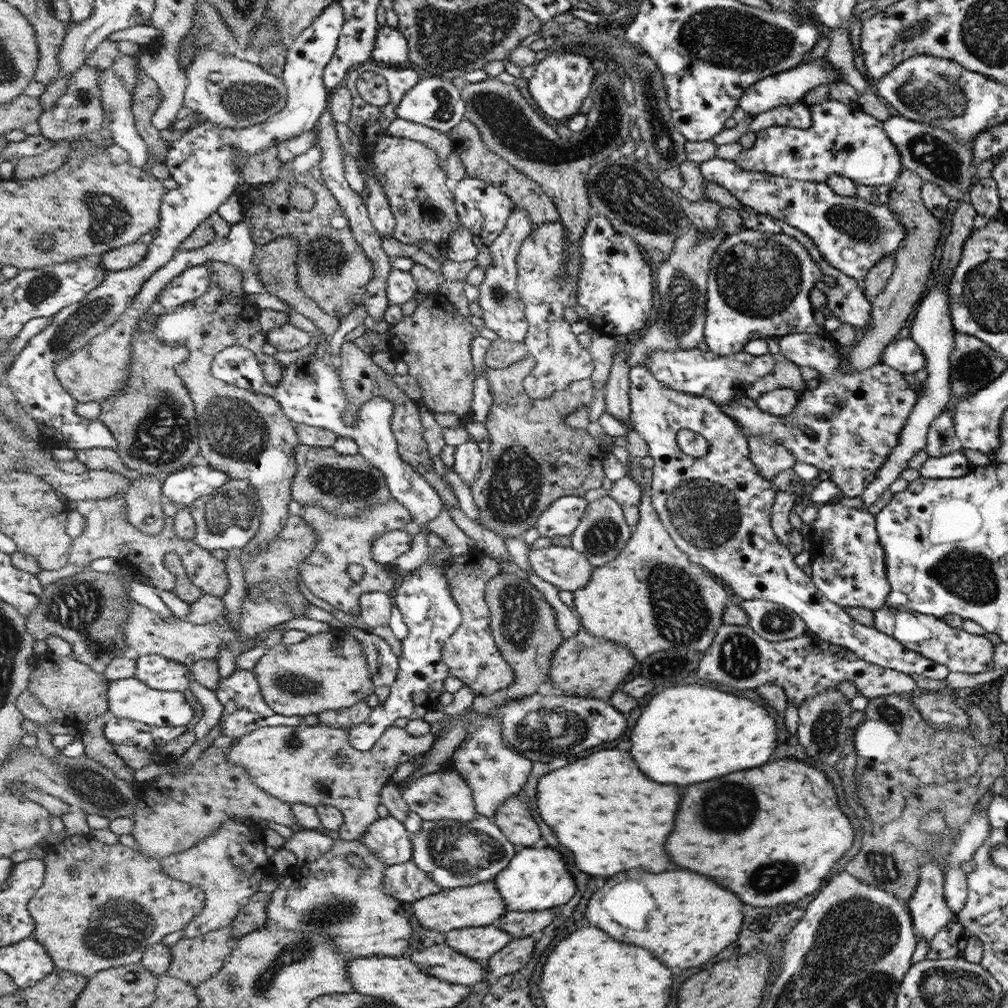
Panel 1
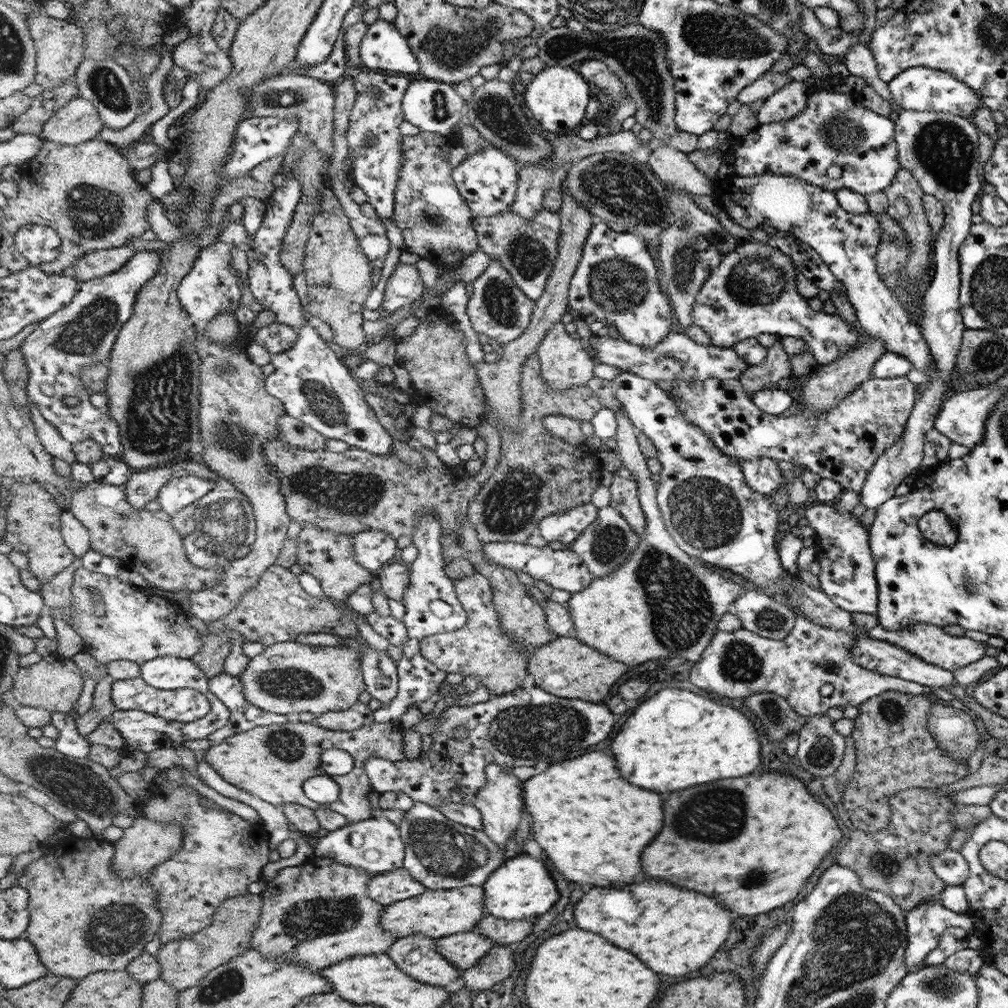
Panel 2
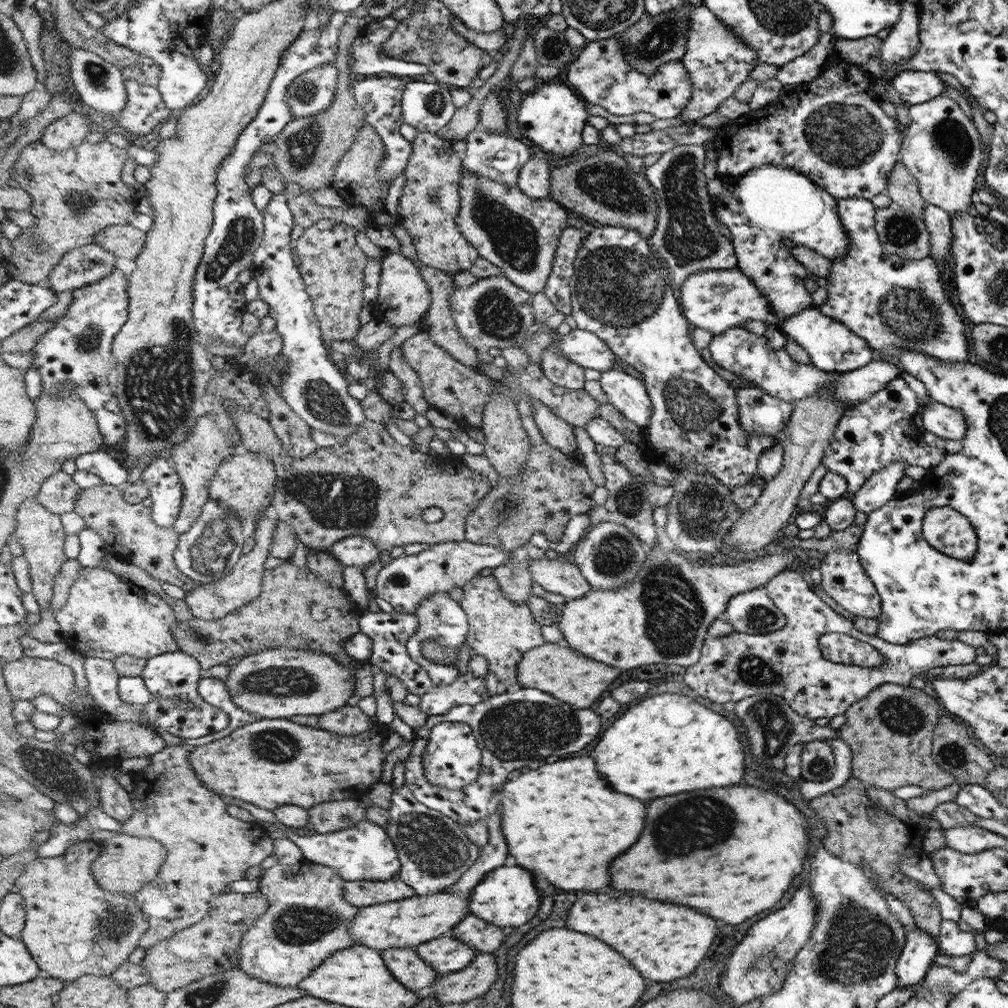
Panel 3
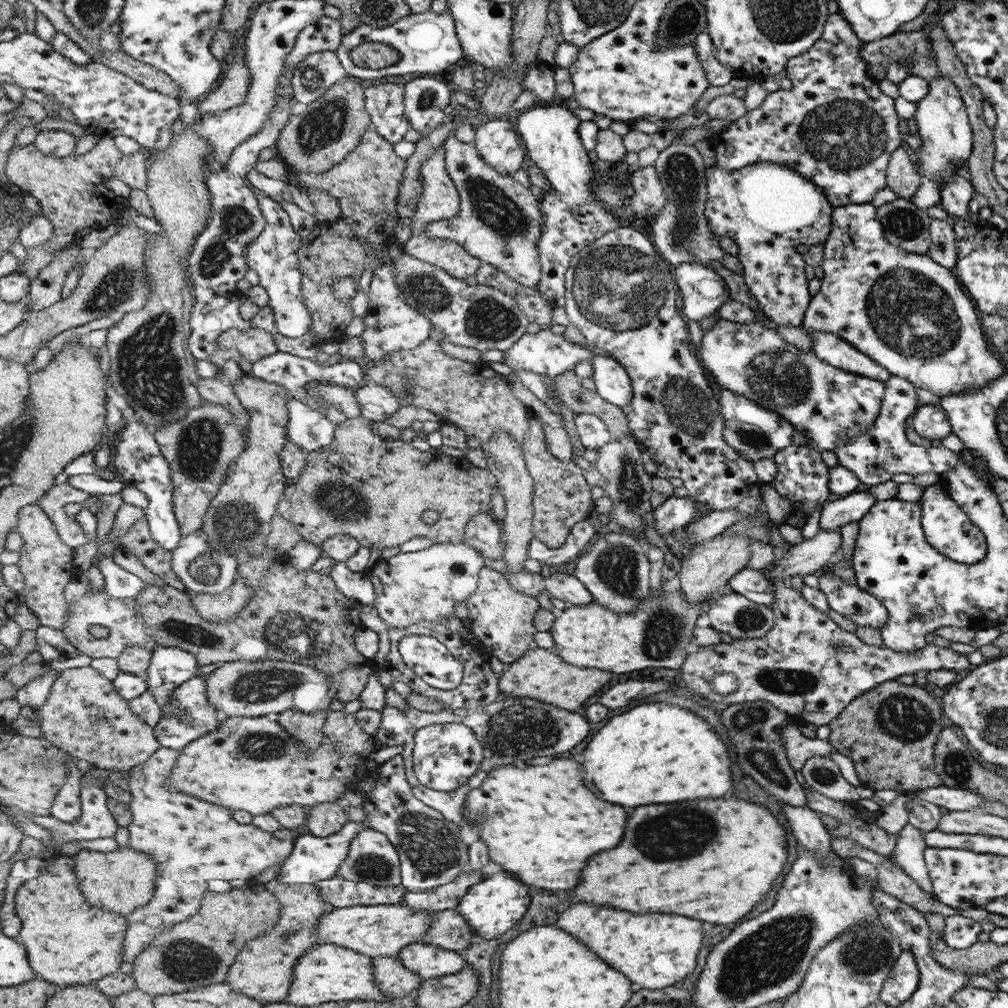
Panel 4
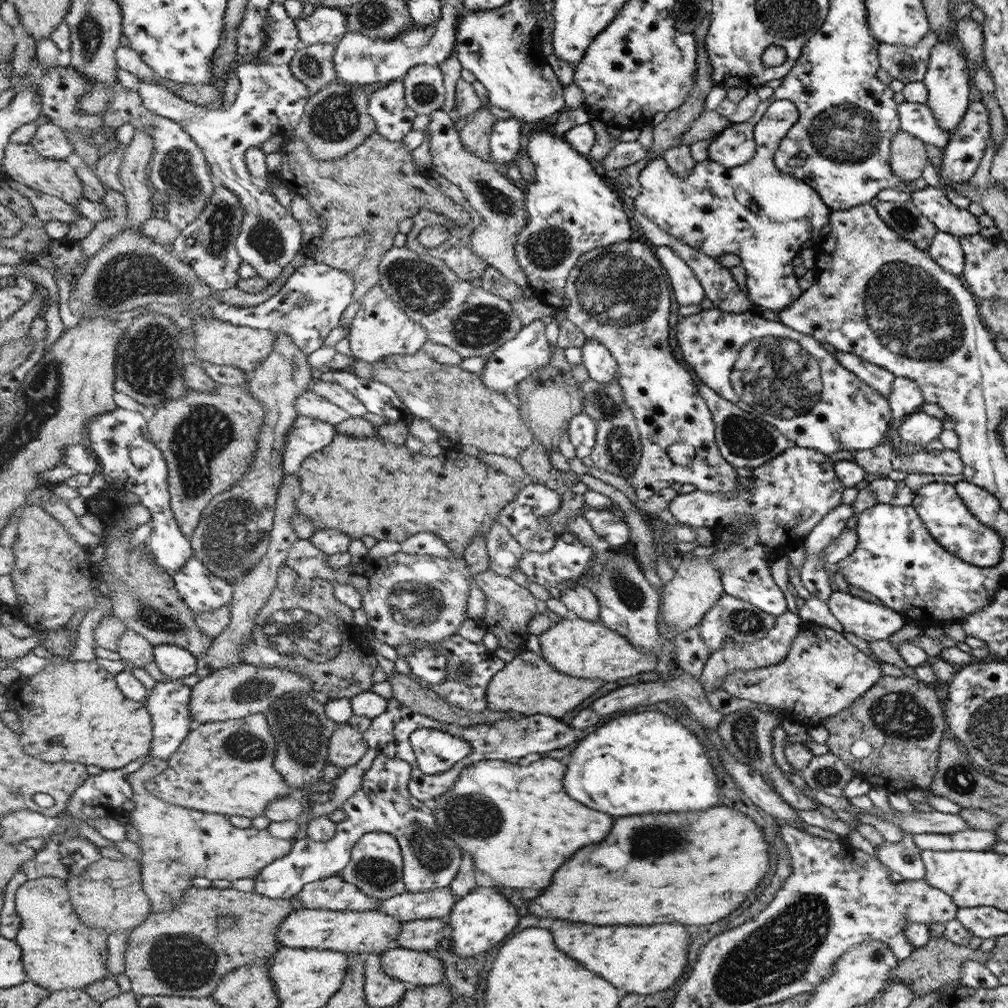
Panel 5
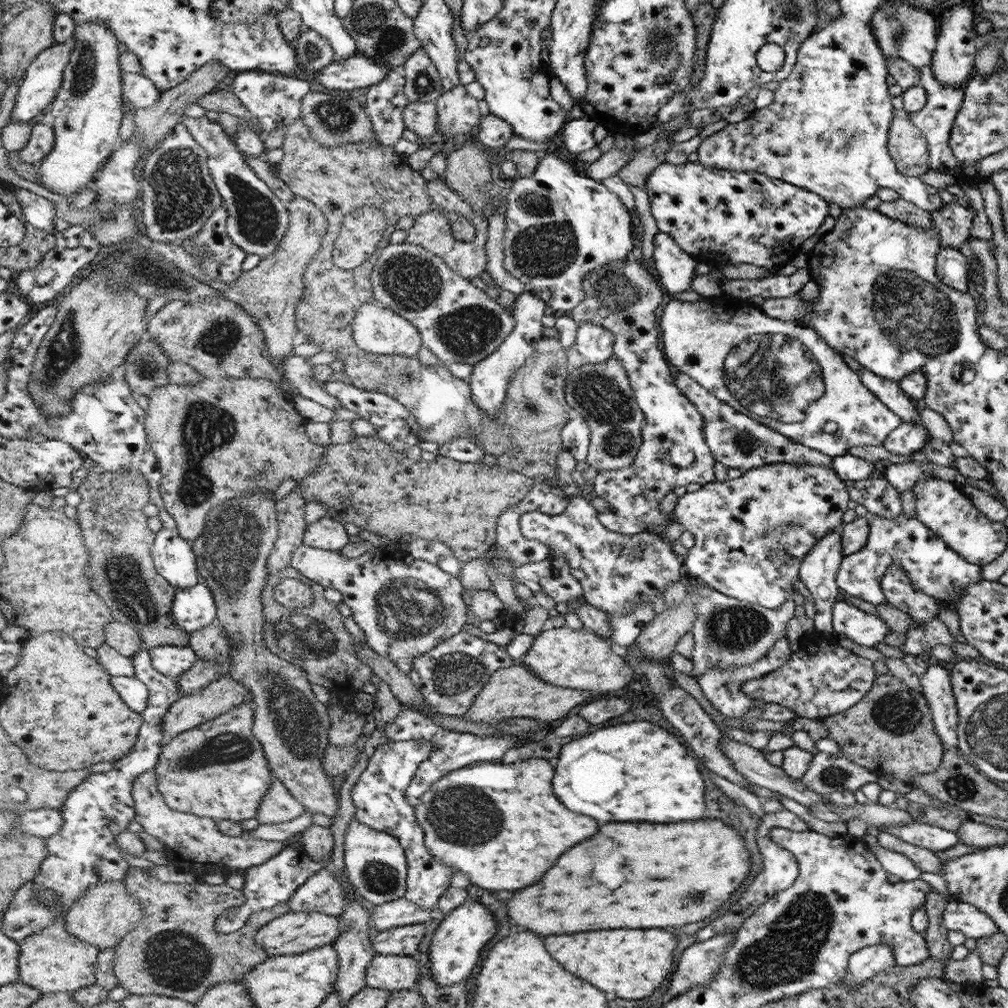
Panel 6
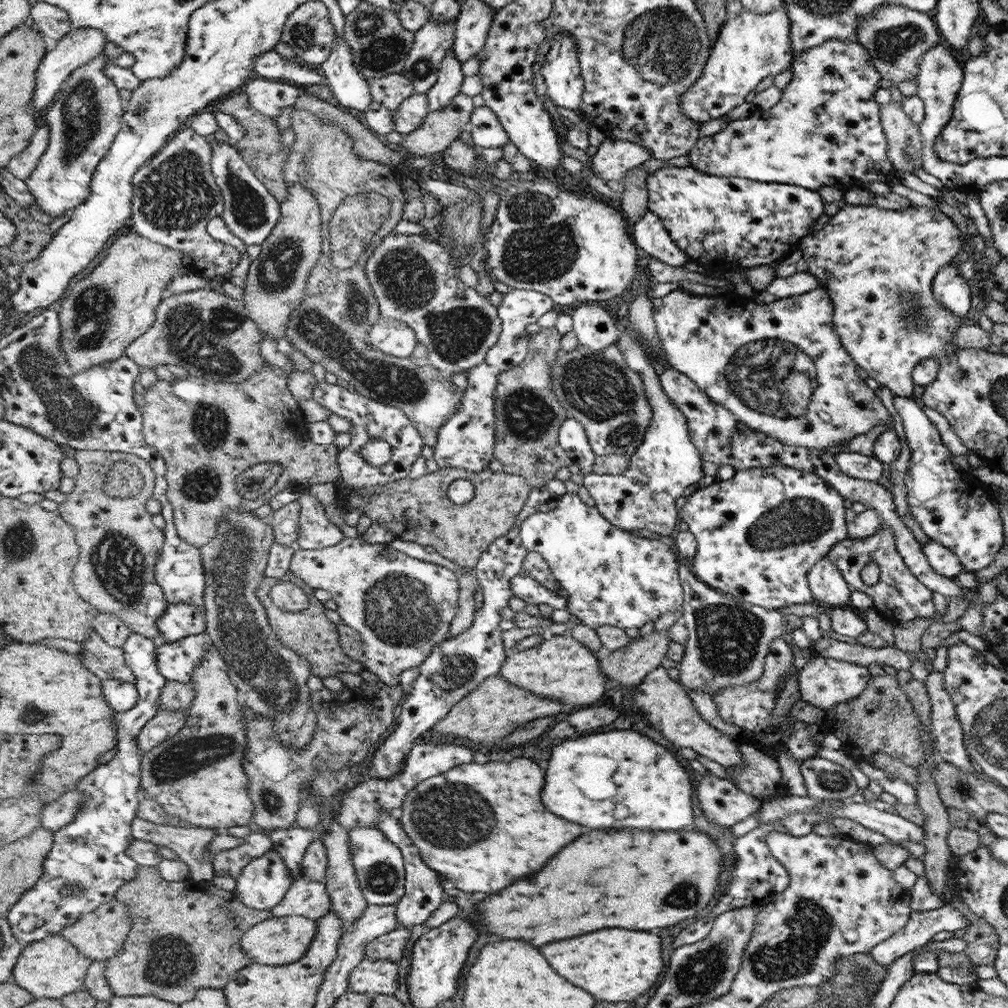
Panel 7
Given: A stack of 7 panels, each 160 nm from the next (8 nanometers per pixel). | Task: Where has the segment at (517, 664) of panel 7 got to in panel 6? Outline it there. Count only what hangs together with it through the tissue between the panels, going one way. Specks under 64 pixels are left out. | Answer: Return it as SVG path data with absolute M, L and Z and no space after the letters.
M566 626L547 627L534 638L534 643L522 660L538 678L552 686L589 690L592 694L610 693L627 688L632 676L638 673L636 665L628 663L610 649L607 638L594 634L586 628L572 630Z

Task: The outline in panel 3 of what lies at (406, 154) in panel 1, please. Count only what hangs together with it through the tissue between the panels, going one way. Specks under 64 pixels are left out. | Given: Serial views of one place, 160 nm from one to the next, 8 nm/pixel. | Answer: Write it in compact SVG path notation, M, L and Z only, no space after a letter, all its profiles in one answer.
M418 133L411 143L412 153L405 168L404 194L397 206L399 222L412 235L417 258L424 264L448 275L469 270L480 254L458 227L462 162L452 147L454 142L439 138L436 133Z

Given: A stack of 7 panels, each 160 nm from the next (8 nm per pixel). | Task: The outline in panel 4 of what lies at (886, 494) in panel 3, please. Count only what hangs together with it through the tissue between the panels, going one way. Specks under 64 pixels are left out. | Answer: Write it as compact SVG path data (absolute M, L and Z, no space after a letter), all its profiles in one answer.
M865 487L839 500L829 501L822 508L821 528L824 531L840 531L847 524L858 523L876 502L876 498Z

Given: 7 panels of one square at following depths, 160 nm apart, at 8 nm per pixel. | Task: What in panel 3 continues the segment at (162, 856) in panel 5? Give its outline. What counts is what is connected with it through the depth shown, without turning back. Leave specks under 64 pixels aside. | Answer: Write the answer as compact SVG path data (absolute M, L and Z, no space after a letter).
M166 745L149 758L146 768L133 775L134 812L122 832L154 838L168 851L154 883L135 893L136 904L148 923L148 930L137 942L144 949L200 922L212 896L224 893L226 884L242 880L248 868L273 855L273 838L264 826L230 816L220 795L201 785L188 762L189 751L187 746Z

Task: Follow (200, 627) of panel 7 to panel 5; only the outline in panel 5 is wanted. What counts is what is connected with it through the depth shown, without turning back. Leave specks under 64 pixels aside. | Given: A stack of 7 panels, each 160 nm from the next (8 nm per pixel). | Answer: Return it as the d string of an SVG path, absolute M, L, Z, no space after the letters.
M198 556L191 557L186 565L172 576L181 598L196 614L222 608L232 602L233 584L212 575Z

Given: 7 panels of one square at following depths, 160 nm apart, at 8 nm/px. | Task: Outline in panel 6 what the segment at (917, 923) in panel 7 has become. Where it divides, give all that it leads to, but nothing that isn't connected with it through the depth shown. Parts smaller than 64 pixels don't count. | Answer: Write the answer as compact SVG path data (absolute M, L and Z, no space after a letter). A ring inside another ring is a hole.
M957 899L948 900L942 917L946 930L957 930L967 938L986 938L999 932L996 923L971 904L959 902ZM890 945L865 946L849 958L848 973L841 983L849 988L858 987L896 965L896 955Z

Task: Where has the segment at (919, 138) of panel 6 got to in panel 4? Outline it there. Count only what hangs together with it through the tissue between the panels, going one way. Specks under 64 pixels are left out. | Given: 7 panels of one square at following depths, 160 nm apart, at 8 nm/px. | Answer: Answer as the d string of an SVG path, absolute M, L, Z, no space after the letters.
M909 147L898 149L888 168L888 187L901 199L911 200L921 183L921 174Z

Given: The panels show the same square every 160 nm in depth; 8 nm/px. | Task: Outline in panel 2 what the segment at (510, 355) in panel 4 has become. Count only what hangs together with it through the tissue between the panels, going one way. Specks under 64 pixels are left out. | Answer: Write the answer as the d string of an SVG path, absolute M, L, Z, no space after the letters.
M682 332L669 334L664 340L650 348L596 335L590 336L586 341L590 345L590 350L594 351L594 358L597 358L598 363L609 364L614 368L619 368L622 372L631 372L652 381L674 382L676 379L686 379L694 383L707 378L737 379L741 372L750 367L731 348L698 344Z

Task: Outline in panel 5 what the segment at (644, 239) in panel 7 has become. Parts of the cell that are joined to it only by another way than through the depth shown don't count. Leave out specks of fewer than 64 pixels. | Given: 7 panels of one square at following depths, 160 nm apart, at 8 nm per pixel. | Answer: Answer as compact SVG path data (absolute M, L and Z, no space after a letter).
M668 245L655 247L662 265L672 278L673 289L677 292L681 306L698 305L706 298L706 292L693 270Z

